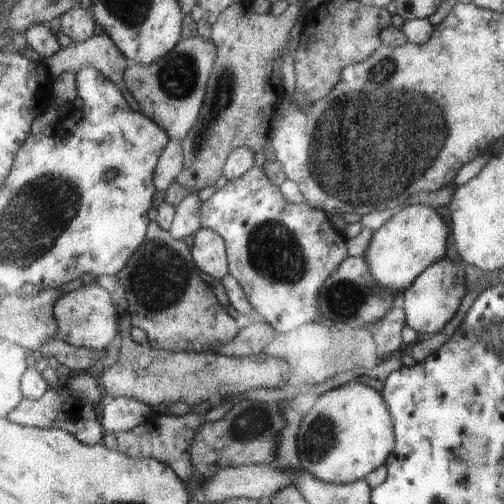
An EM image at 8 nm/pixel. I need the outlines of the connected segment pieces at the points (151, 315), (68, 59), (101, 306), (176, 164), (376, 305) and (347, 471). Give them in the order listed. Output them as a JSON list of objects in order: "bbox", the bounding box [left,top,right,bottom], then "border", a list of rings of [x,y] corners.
[{"bbox":[118,220,240,353],"border":[[[158,220],[151,221],[146,242],[132,256],[124,272],[118,274],[118,280],[126,288],[132,326],[143,328],[150,346],[155,349],[185,353],[214,349],[231,343],[240,330],[228,314],[228,309],[218,300],[213,286],[202,279],[202,270],[193,255],[193,247],[188,246],[184,239],[177,239],[171,231],[162,228]]]},{"bbox":[45,32,132,85],"border":[[[106,32],[94,35],[84,42],[75,41],[45,61],[56,78],[65,72],[79,73],[84,67],[94,67],[117,85],[125,82],[128,67],[132,64],[116,41]]]},{"bbox":[55,284,120,351],"border":[[[99,284],[84,285],[75,291],[62,295],[55,306],[55,316],[59,320],[59,338],[76,348],[106,351],[120,333],[120,314],[112,302],[112,294]]]},{"bbox":[155,140,185,192],"border":[[[171,140],[155,174],[157,190],[166,192],[178,180],[185,167],[185,150],[181,140]]]},{"bbox":[323,257,399,328],"border":[[[364,257],[345,258],[336,270],[326,278],[323,284],[324,316],[332,322],[348,324],[352,328],[362,328],[380,320],[392,305],[399,303],[399,297],[382,288],[370,270],[370,264]]]},{"bbox":[297,382,394,484],"border":[[[350,382],[316,400],[297,434],[301,469],[327,483],[346,484],[363,479],[394,454],[394,420],[385,400],[371,386]]]}]

